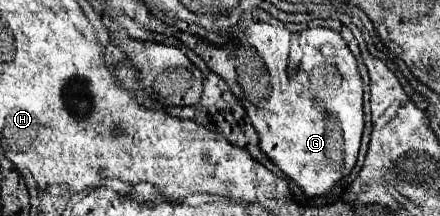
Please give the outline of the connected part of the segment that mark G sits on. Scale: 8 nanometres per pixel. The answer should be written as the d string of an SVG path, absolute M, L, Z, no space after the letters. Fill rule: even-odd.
M321 26L305 30L305 86L289 86L289 72L287 72L287 78L283 78L283 80L271 80L271 74L265 68L265 62L261 62L257 46L245 46L245 44L239 46L237 44L235 54L231 56L229 44L215 46L211 42L205 42L199 38L189 40L185 44L189 48L197 50L197 54L207 62L207 66L213 72L217 72L221 78L225 78L231 92L239 98L239 102L247 110L247 114L259 134L261 150L307 196L323 196L323 194L331 192L331 188L353 170L353 166L357 162L361 134L363 134L363 82L359 76L357 62L339 32L321 28Z

